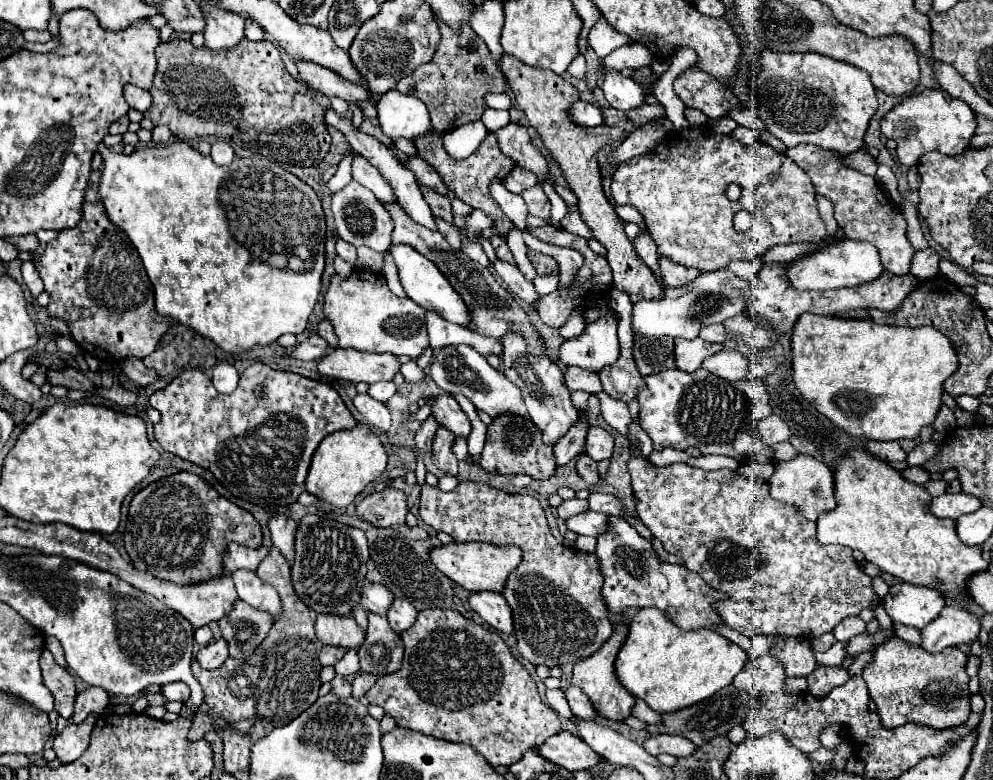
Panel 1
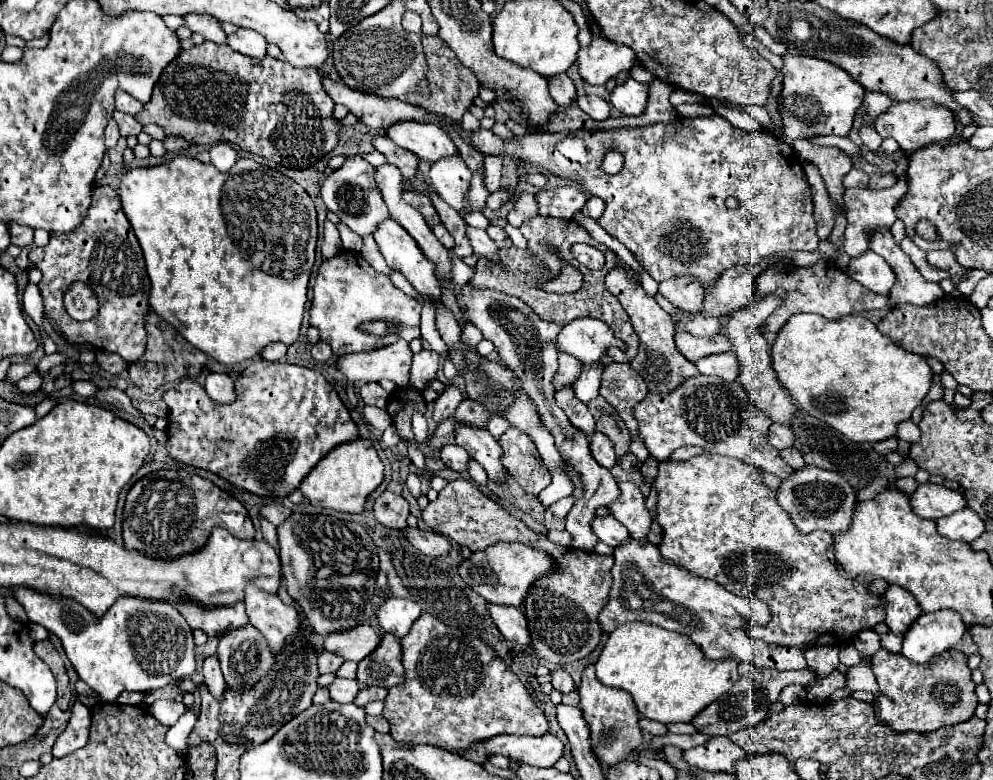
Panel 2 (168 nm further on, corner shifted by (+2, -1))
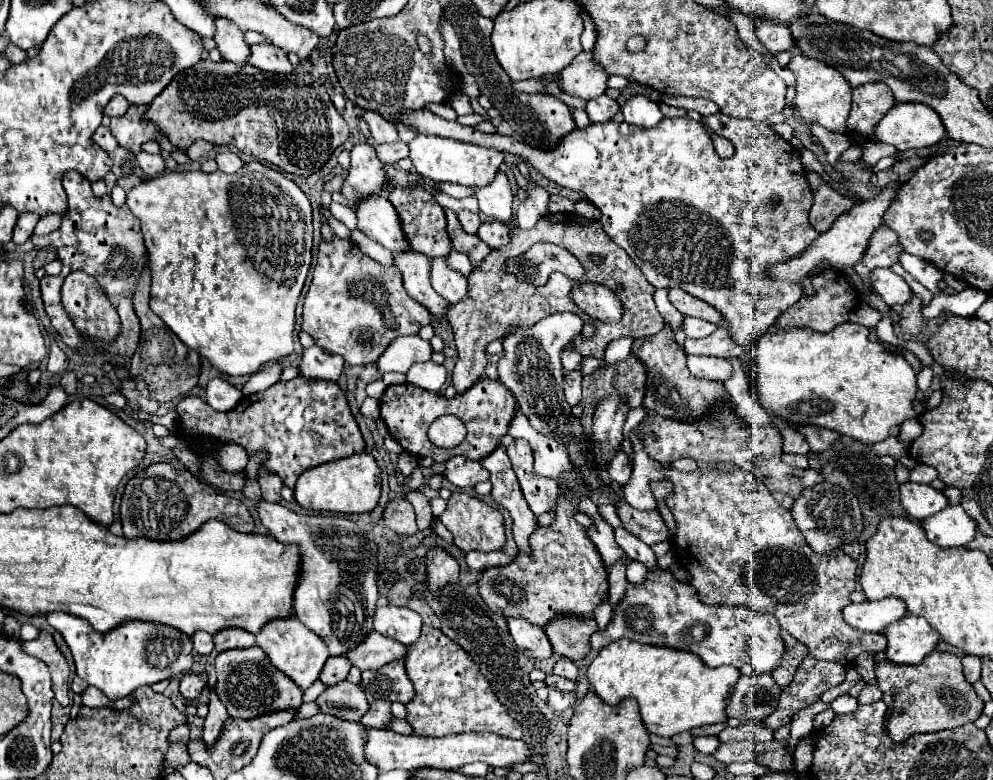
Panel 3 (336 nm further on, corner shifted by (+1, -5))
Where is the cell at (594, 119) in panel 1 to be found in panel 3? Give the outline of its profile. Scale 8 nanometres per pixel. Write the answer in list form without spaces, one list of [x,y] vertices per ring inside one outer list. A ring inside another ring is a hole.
[[[603,94],[599,98],[589,100],[585,112],[589,114],[591,122],[609,122],[619,112],[619,104]]]

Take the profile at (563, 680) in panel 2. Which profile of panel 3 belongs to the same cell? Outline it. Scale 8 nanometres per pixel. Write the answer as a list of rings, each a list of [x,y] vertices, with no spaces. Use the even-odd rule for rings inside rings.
[[[559,658],[555,664],[555,674],[565,676],[569,680],[577,680],[577,666],[573,662],[569,662],[569,658]]]

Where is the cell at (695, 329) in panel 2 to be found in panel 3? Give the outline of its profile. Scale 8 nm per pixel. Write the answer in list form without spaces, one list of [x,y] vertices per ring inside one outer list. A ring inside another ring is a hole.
[[[687,316],[683,320],[683,330],[687,334],[687,338],[703,338],[703,336],[709,336],[717,326],[707,322],[707,320],[701,320],[701,318],[691,318]]]

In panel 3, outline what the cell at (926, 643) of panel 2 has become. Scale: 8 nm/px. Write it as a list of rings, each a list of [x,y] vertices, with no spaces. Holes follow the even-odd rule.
[[[905,614],[899,622],[893,622],[883,630],[887,638],[885,656],[895,664],[919,664],[935,650],[941,636],[927,624],[925,618]]]

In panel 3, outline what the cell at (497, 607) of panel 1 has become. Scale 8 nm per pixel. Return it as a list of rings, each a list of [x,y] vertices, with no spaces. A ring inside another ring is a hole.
[[[507,618],[507,624],[515,644],[523,650],[523,654],[527,654],[527,658],[545,660],[553,654],[553,646],[543,628],[533,626],[523,618]]]

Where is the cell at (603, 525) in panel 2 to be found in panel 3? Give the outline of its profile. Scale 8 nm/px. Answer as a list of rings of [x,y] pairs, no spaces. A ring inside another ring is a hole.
[[[617,528],[617,530],[615,530],[615,542],[625,550],[625,554],[627,554],[631,560],[637,560],[637,562],[645,564],[645,566],[649,568],[649,572],[653,572],[655,568],[659,568],[655,552],[653,552],[645,542],[641,542],[641,540],[635,538],[631,532],[627,532],[625,528]]]

